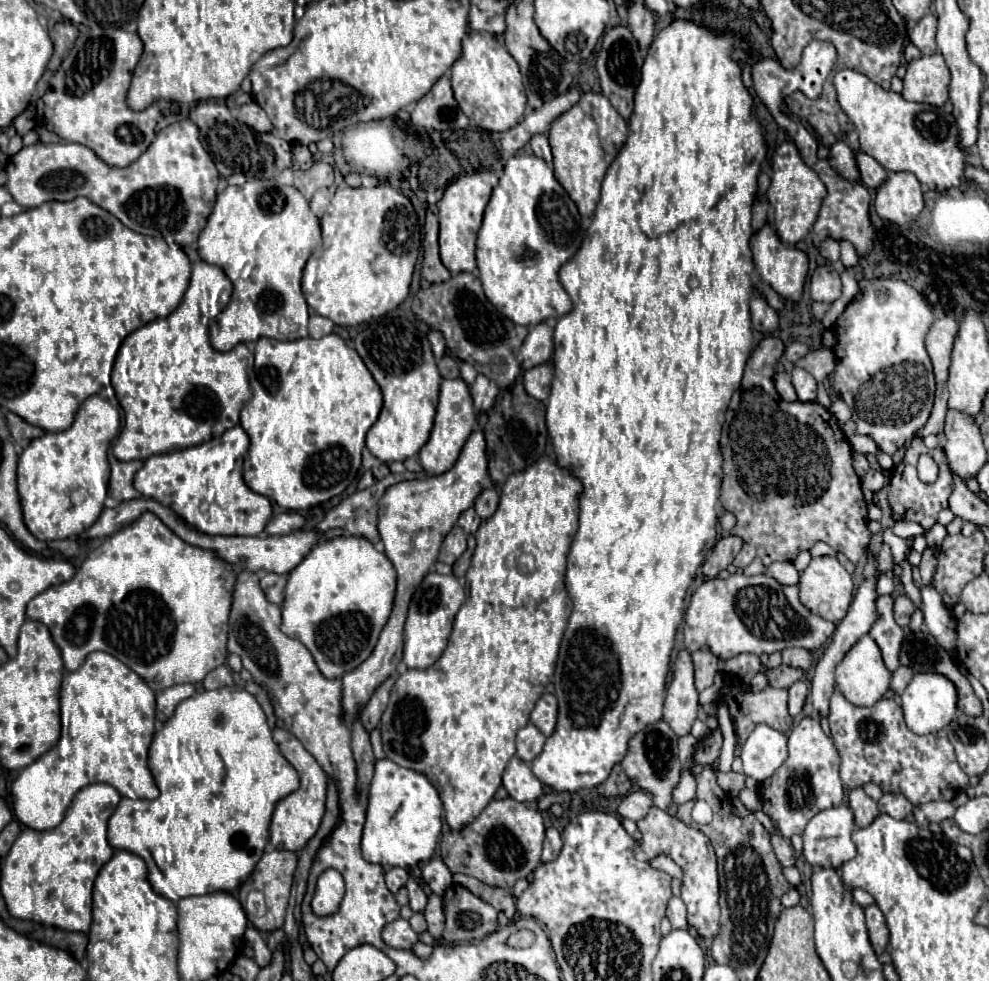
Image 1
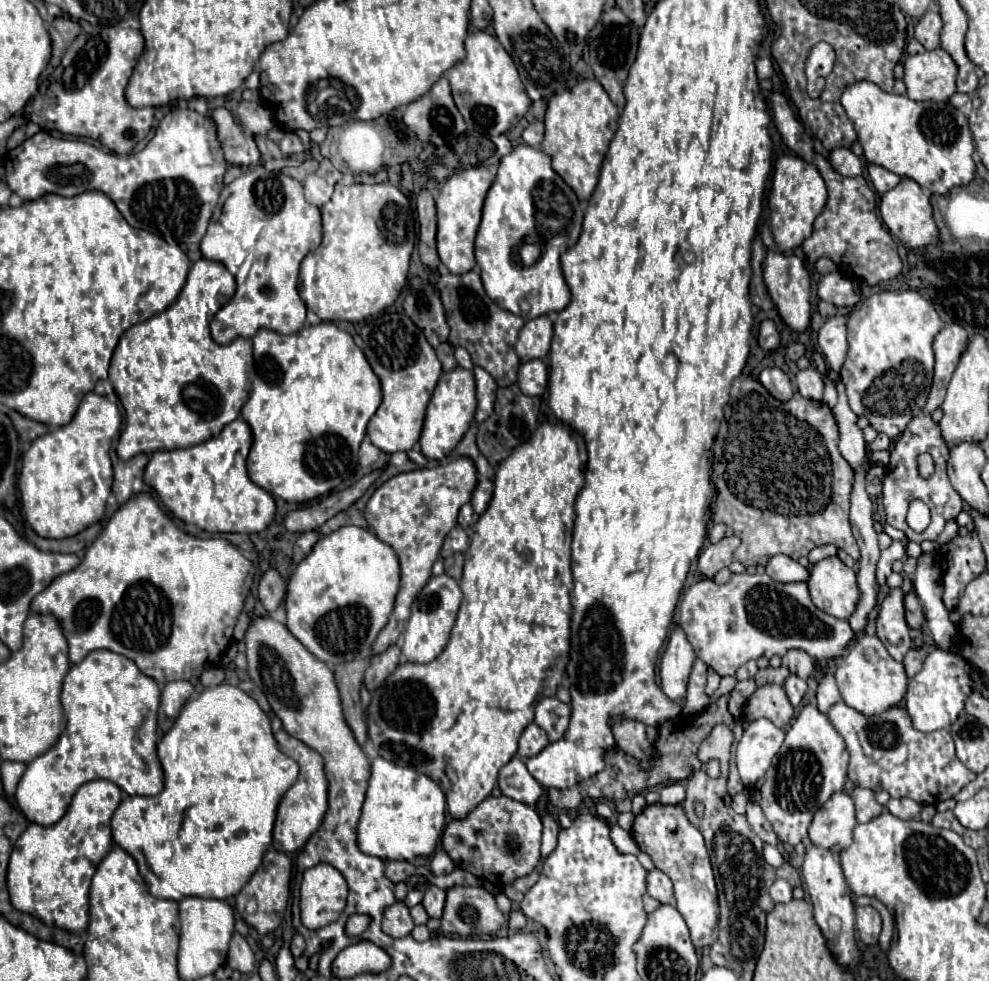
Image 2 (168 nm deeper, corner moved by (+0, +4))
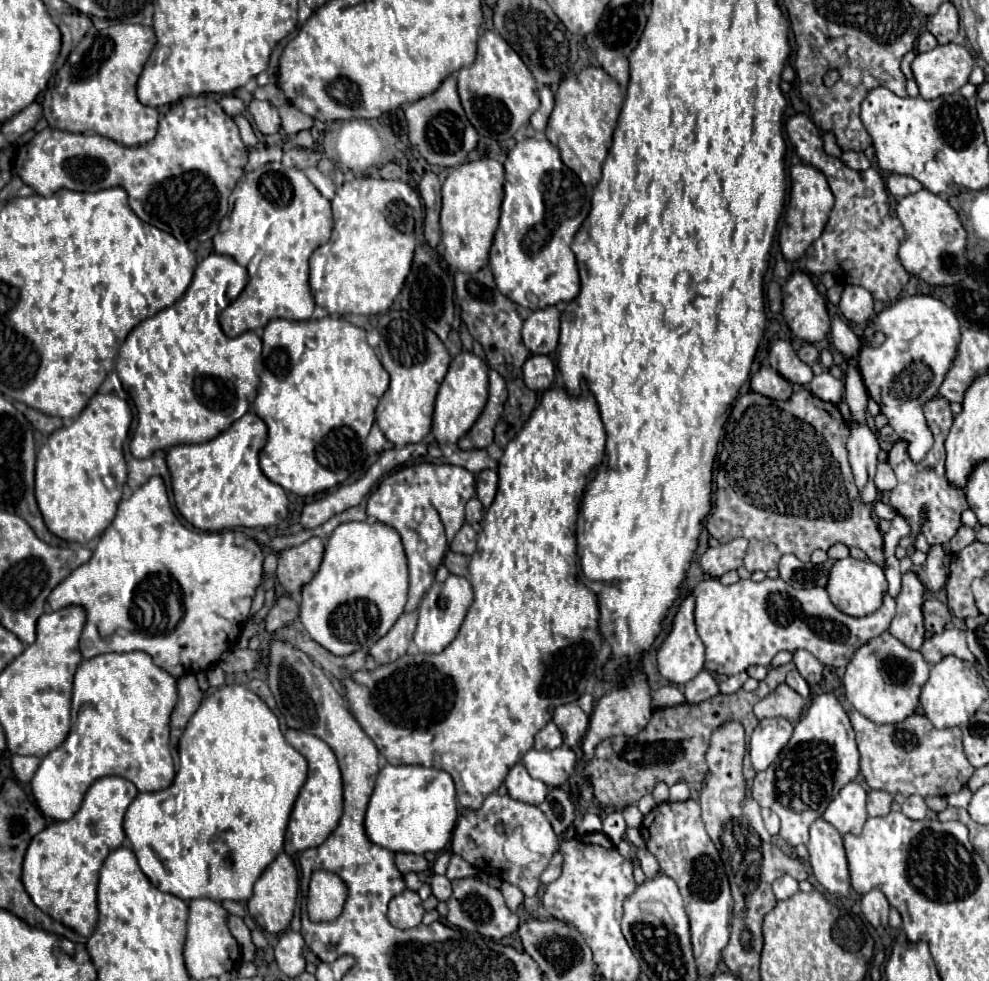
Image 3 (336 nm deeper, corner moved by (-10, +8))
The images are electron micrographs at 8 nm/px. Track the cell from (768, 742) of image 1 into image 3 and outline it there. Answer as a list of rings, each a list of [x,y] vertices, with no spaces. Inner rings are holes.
[[[770,717],[762,719],[758,727],[752,733],[750,739],[750,763],[752,769],[764,771],[770,767],[770,763],[778,757],[782,747],[788,743],[792,735],[792,723],[784,717]]]

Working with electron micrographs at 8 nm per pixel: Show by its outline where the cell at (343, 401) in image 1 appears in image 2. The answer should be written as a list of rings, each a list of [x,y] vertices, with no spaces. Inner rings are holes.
[[[328,321],[304,327],[292,335],[260,329],[252,341],[258,381],[253,380],[250,399],[242,407],[242,419],[254,433],[248,455],[248,475],[264,491],[290,503],[326,495],[348,479],[358,465],[358,447],[366,435],[366,425],[382,403],[380,381],[370,369],[364,353],[356,347],[352,335]]]

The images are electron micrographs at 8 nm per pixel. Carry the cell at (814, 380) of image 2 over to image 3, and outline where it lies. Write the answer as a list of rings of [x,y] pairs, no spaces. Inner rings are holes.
[[[824,371],[820,375],[814,375],[814,379],[810,381],[810,391],[820,397],[822,401],[832,401],[838,403],[842,399],[842,391],[844,391],[844,383],[836,377],[832,377],[830,371]]]

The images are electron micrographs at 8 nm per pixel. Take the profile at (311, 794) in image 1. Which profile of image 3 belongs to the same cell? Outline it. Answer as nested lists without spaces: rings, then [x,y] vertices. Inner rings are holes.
[[[288,729],[286,741],[296,751],[300,751],[308,761],[308,781],[300,789],[300,795],[294,803],[288,831],[286,831],[286,841],[284,841],[286,853],[296,855],[304,849],[310,849],[310,847],[324,843],[328,839],[328,835],[332,833],[332,829],[338,825],[340,813],[342,813],[342,775],[340,775],[336,755],[318,737],[304,733],[304,731],[298,731],[298,729]]]

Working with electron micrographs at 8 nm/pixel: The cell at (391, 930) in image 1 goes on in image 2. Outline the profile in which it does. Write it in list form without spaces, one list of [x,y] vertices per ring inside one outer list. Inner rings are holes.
[[[396,901],[394,905],[386,907],[384,919],[382,919],[382,931],[390,937],[406,937],[414,929],[410,909],[404,901]]]

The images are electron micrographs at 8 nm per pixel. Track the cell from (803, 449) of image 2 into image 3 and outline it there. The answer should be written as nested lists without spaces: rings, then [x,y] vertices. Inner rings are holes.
[[[808,387],[796,389],[788,401],[776,401],[748,391],[736,399],[732,417],[736,419],[736,425],[724,439],[724,449],[718,457],[716,505],[706,523],[712,537],[720,543],[728,543],[734,537],[746,537],[750,545],[744,557],[744,567],[750,573],[758,569],[776,569],[780,557],[786,553],[796,555],[800,561],[810,561],[812,551],[828,551],[834,543],[858,547],[870,561],[884,565],[884,541],[878,525],[872,521],[872,505],[860,501],[848,461],[846,443],[850,425],[834,403],[818,399]]]

